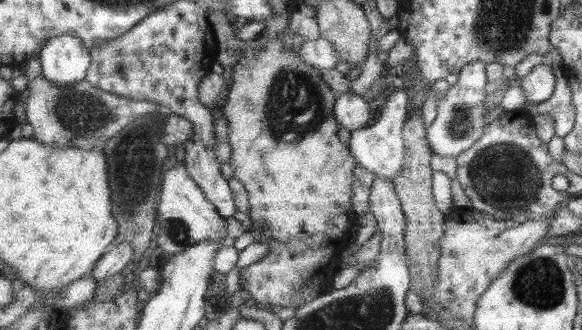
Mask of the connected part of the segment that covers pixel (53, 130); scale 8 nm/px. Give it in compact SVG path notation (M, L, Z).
M44 74L28 83L27 121L33 127L33 137L41 144L59 148L81 148L94 150L102 148L106 140L120 134L124 128L145 115L158 113L163 106L150 101L122 97L94 87L86 80L70 87L52 85Z

